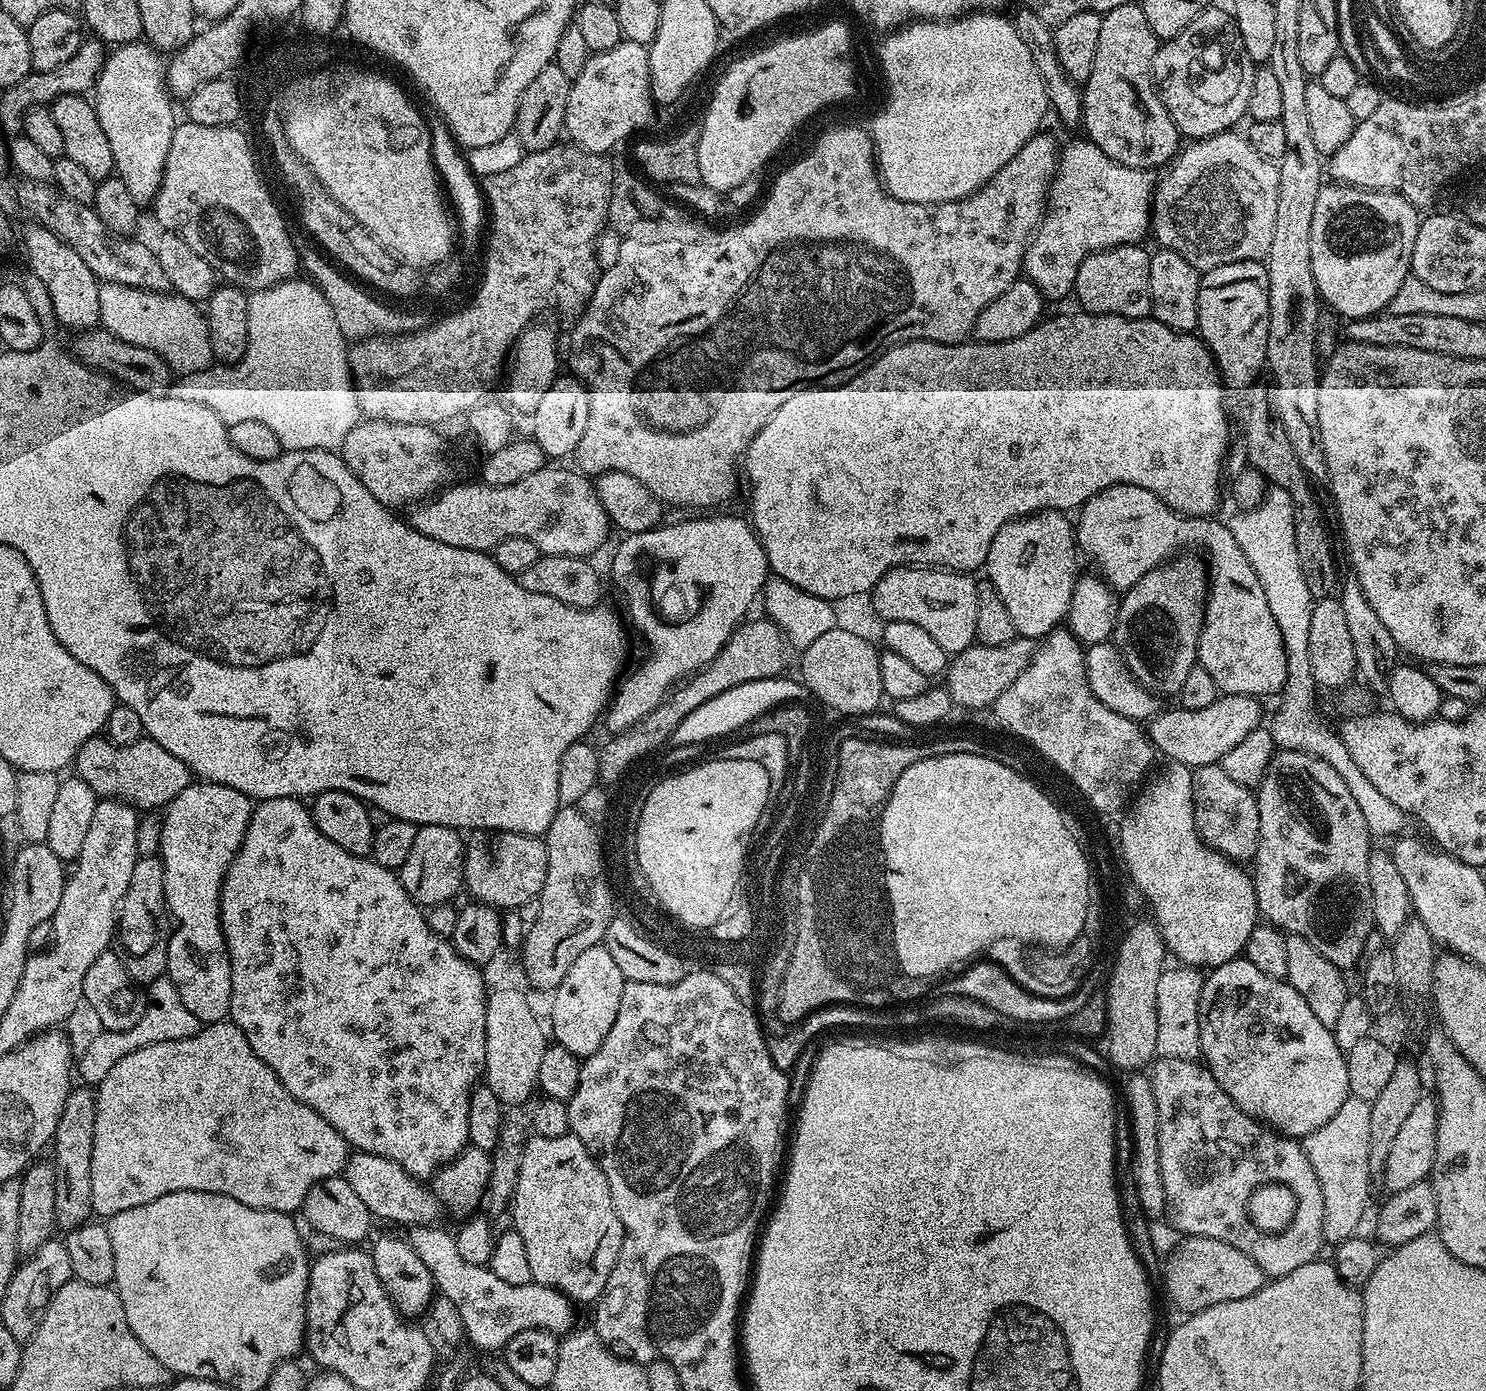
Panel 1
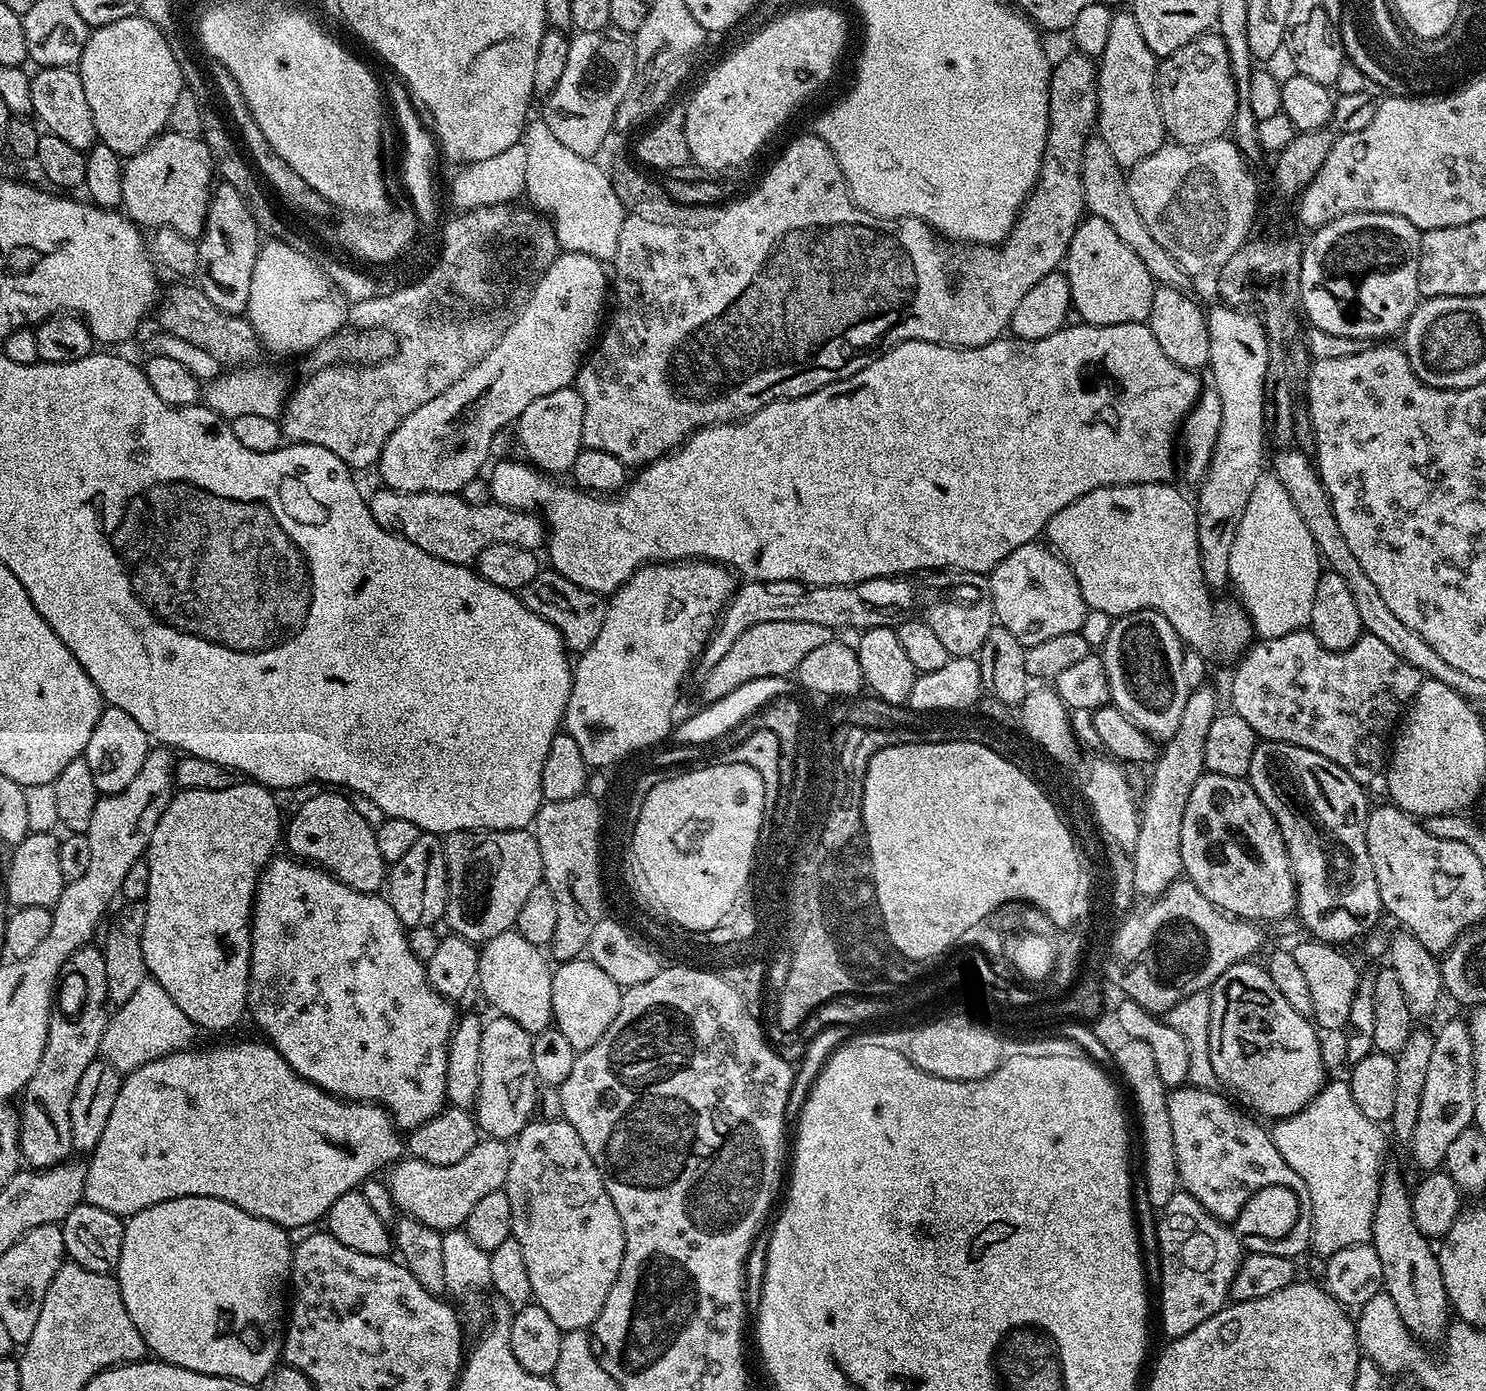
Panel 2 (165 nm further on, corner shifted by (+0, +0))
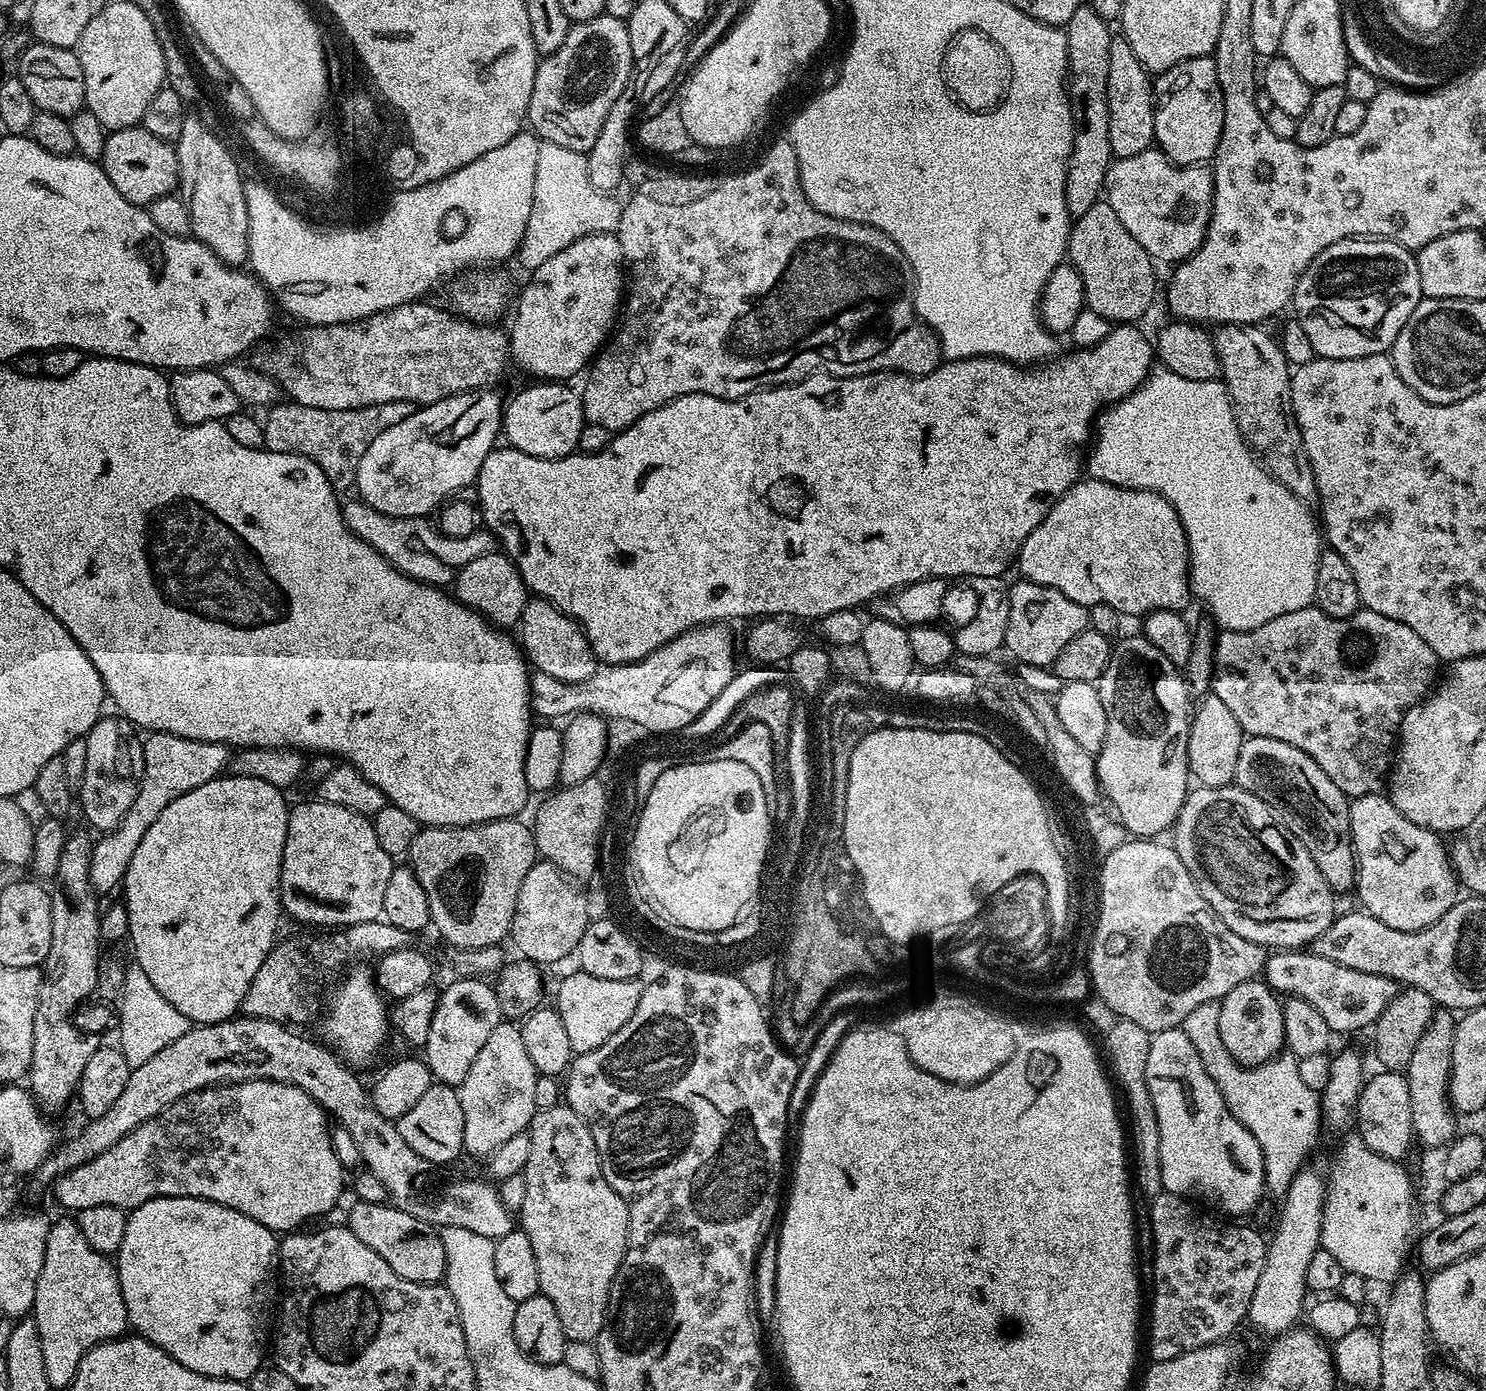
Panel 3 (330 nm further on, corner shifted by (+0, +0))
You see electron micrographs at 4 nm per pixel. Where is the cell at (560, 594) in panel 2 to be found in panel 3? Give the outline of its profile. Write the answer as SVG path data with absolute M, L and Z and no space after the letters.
M530 598L520 615L518 631L520 650L535 671L550 674L563 684L577 684L595 674L598 661L583 628L550 601Z

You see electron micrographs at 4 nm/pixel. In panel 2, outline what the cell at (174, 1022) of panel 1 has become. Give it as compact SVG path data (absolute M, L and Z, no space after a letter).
M149 978L109 1015L100 1043L100 1056L113 1064L117 1072L127 1074L138 1070L138 1066L146 1066L146 1062L191 1049L196 1035L196 1023L182 1014L178 1002L174 1002L156 980Z

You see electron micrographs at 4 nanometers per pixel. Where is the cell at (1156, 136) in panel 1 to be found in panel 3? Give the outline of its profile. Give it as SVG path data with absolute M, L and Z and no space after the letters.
M1122 38L1110 42L1110 74L1108 75L1108 105L1110 106L1110 146L1113 157L1130 158L1153 147L1154 134L1154 80L1134 58L1134 50Z

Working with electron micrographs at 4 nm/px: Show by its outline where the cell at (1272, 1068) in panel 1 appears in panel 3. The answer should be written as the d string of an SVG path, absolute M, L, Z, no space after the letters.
M1263 979L1247 980L1234 986L1234 990L1230 990L1230 994L1226 994L1224 999L1219 1001L1219 1006L1220 1037L1222 1042L1226 1042L1226 1050L1230 1050L1238 1063L1245 1066L1265 1064L1285 1047L1282 1004L1277 993L1273 992Z

